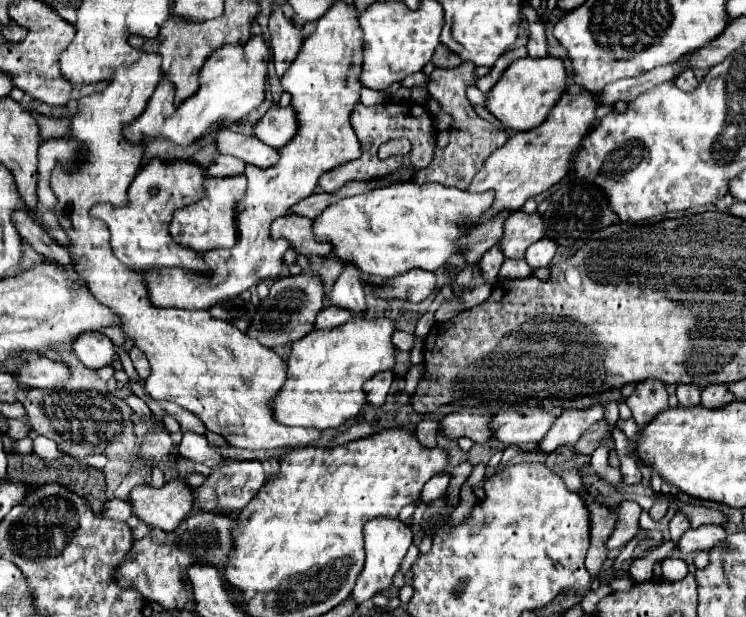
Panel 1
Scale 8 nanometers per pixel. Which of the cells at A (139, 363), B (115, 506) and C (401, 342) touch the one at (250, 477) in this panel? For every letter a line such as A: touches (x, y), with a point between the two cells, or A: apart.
A: apart
B: apart
C: apart

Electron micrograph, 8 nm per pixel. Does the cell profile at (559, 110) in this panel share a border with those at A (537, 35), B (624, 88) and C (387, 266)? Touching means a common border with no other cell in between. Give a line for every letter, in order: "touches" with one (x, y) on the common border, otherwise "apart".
A: apart
B: touches (595, 99)
C: touches (483, 192)

